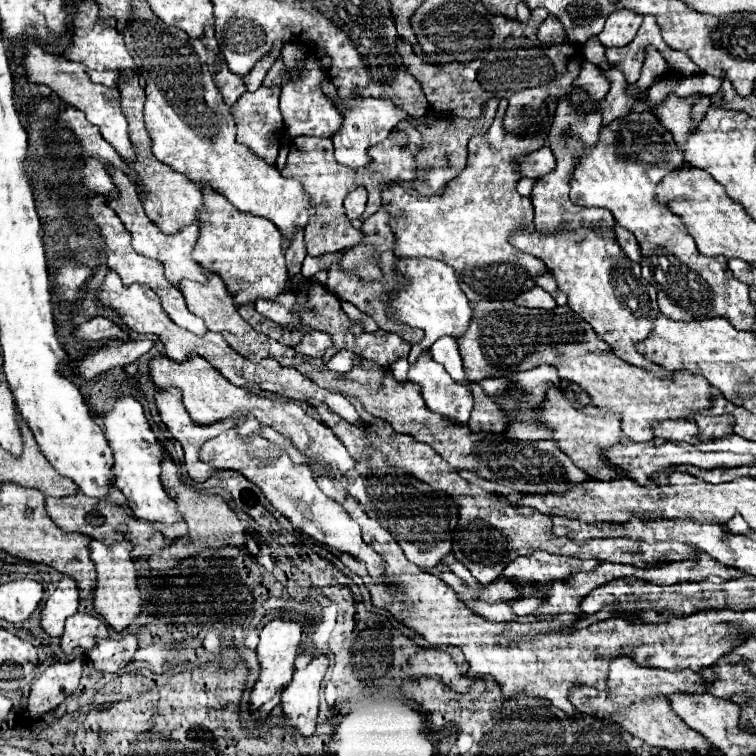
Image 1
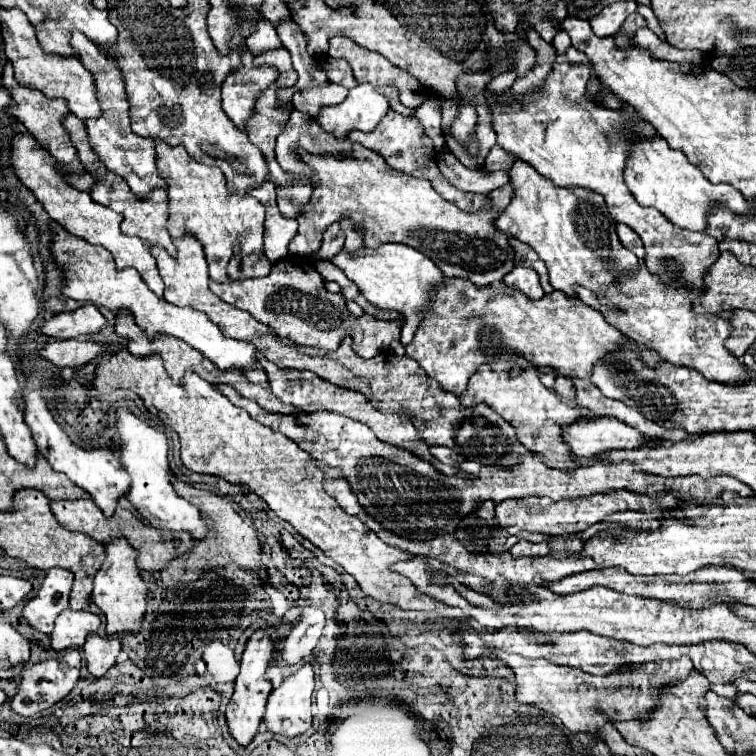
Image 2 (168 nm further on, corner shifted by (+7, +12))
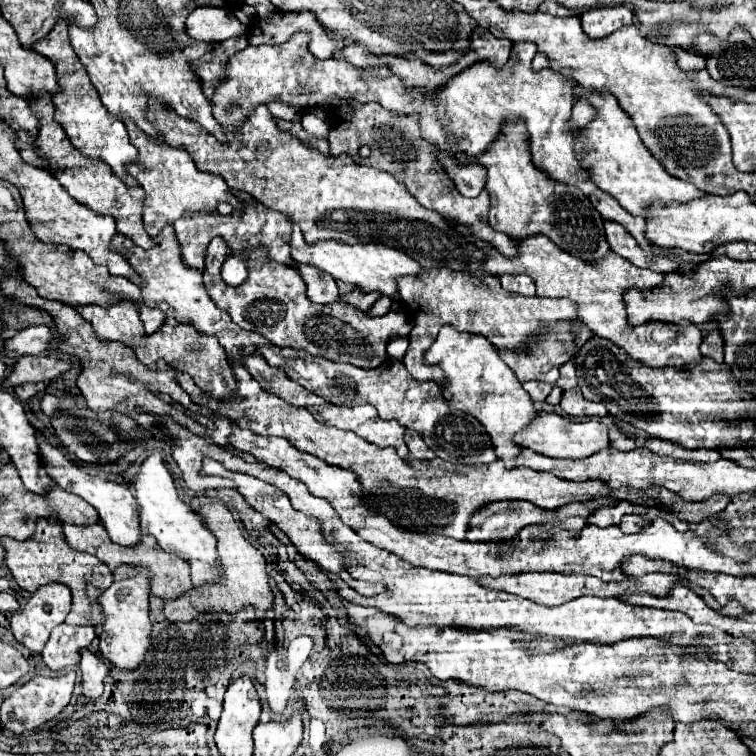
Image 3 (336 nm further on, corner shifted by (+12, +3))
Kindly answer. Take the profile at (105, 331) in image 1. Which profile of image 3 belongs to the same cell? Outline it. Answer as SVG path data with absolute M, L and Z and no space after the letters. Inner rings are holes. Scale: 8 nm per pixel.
M36 325L22 329L18 335L6 341L4 355L18 357L18 355L42 355L46 353L46 347L54 341L54 333L46 325Z

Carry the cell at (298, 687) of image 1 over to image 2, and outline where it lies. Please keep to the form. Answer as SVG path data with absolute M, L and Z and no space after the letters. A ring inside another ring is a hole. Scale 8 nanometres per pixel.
M303 664L295 674L271 692L263 722L267 732L287 738L301 736L311 728L311 694L313 694L313 666Z

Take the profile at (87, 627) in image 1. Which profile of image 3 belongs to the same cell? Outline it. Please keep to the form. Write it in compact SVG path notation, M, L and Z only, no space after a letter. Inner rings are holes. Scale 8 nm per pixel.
M62 623L50 633L50 639L42 649L42 659L54 671L74 667L80 661L80 649L88 647L92 639L94 627L72 627Z

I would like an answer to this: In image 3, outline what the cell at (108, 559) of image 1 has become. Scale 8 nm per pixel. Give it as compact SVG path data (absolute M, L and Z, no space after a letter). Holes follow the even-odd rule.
M120 565L112 571L112 585L98 597L98 603L104 611L104 625L100 635L100 653L110 659L116 667L136 669L148 647L150 647L150 619L148 619L148 597L150 597L150 571L144 567Z

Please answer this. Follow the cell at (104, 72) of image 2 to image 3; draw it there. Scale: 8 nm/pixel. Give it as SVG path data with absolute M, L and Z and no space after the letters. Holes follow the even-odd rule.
M58 21L56 27L48 33L48 37L36 41L32 49L48 57L56 65L56 75L58 75L58 83L62 91L56 97L52 97L52 101L56 107L56 119L64 127L70 143L82 155L108 163L112 167L112 173L118 175L128 187L138 187L138 181L126 171L126 167L136 161L138 151L128 139L126 125L120 123L116 117L112 117L108 109L104 109L100 95L96 93L96 87L92 85L92 81L88 81L88 73L84 65L80 65L80 59L76 57L76 53L72 53L72 47L68 41L68 23Z

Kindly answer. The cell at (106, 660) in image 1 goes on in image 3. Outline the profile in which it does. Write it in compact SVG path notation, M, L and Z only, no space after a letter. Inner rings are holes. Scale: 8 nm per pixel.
M82 649L82 661L80 661L80 671L82 671L82 693L90 699L98 699L104 691L104 679L108 675L108 665L102 655L90 653L88 649Z

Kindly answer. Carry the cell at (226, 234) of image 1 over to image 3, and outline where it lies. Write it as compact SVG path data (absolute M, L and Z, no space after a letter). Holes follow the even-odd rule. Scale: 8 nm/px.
M124 121L130 143L138 149L138 161L134 165L128 165L128 173L140 181L140 187L146 191L144 197L144 227L150 233L150 237L156 237L164 225L172 225L172 221L180 219L184 213L216 213L220 203L230 203L234 207L232 213L240 213L242 203L234 197L226 181L214 173L200 171L192 157L186 153L186 149L174 149L166 143L152 141L148 135L144 135L132 121Z

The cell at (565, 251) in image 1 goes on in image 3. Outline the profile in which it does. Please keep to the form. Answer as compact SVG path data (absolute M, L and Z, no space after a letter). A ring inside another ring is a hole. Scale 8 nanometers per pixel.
M508 123L492 147L478 157L478 163L488 169L486 189L490 191L490 227L494 231L508 235L514 241L546 235L562 251L584 261L598 261L610 253L604 219L592 207L590 199L576 187L550 181L530 163L528 135L522 123Z

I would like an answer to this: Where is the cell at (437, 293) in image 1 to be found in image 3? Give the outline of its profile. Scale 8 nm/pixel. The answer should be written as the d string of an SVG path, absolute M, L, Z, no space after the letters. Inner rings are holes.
M294 225L292 239L290 239L290 253L296 263L308 263L314 265L320 271L330 273L334 279L340 279L344 283L356 285L358 289L364 289L364 293L380 293L384 297L396 299L398 289L396 281L402 275L420 275L420 265L408 257L406 253L400 253L398 249L388 249L384 245L344 245L338 241L318 241L316 245L308 245L302 237L302 231Z

